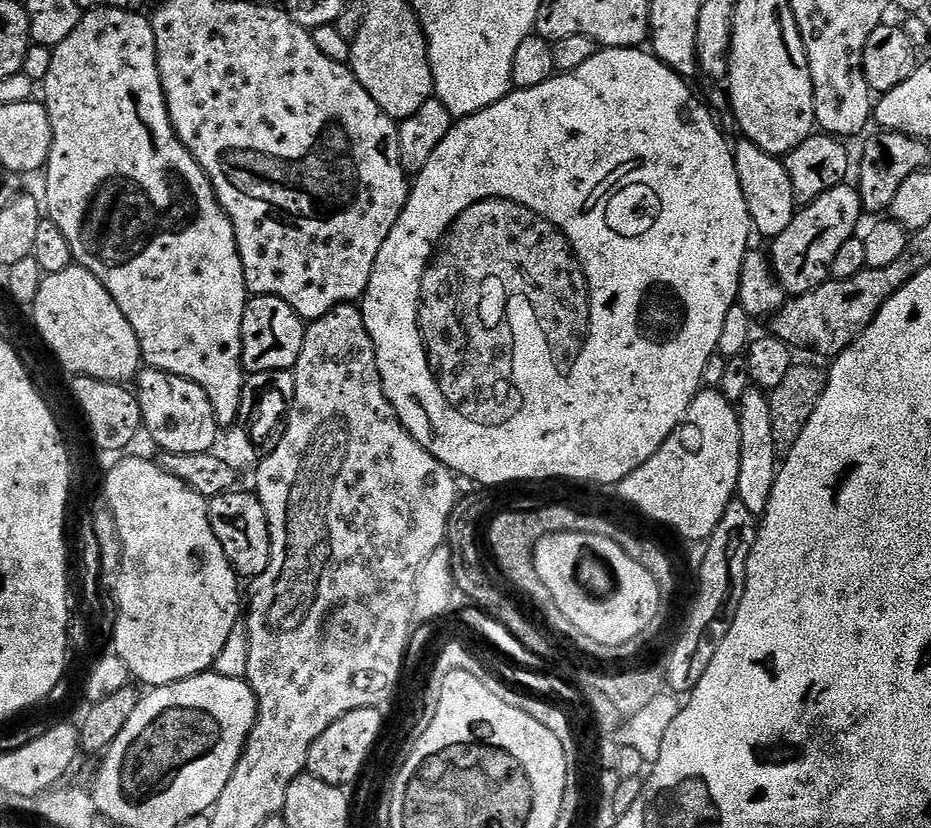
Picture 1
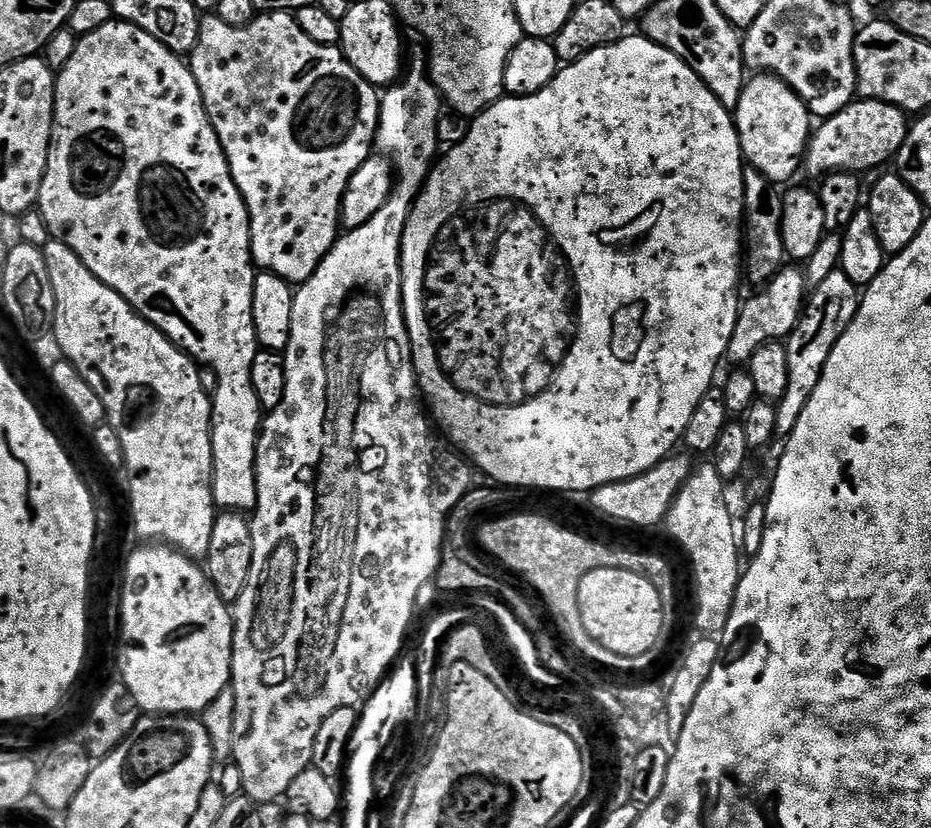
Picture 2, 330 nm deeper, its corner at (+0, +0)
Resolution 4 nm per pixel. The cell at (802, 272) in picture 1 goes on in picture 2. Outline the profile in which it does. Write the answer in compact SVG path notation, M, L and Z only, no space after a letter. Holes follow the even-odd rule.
M785 266L780 273L771 280L769 284L759 289L757 296L752 296L743 301L740 305L738 322L734 326L734 334L730 338L727 359L733 360L734 365L747 365L748 359L758 350L767 344L787 341L788 336L796 328L800 320L800 314L804 310L806 297L810 292L810 285L805 273L800 272L796 266Z

